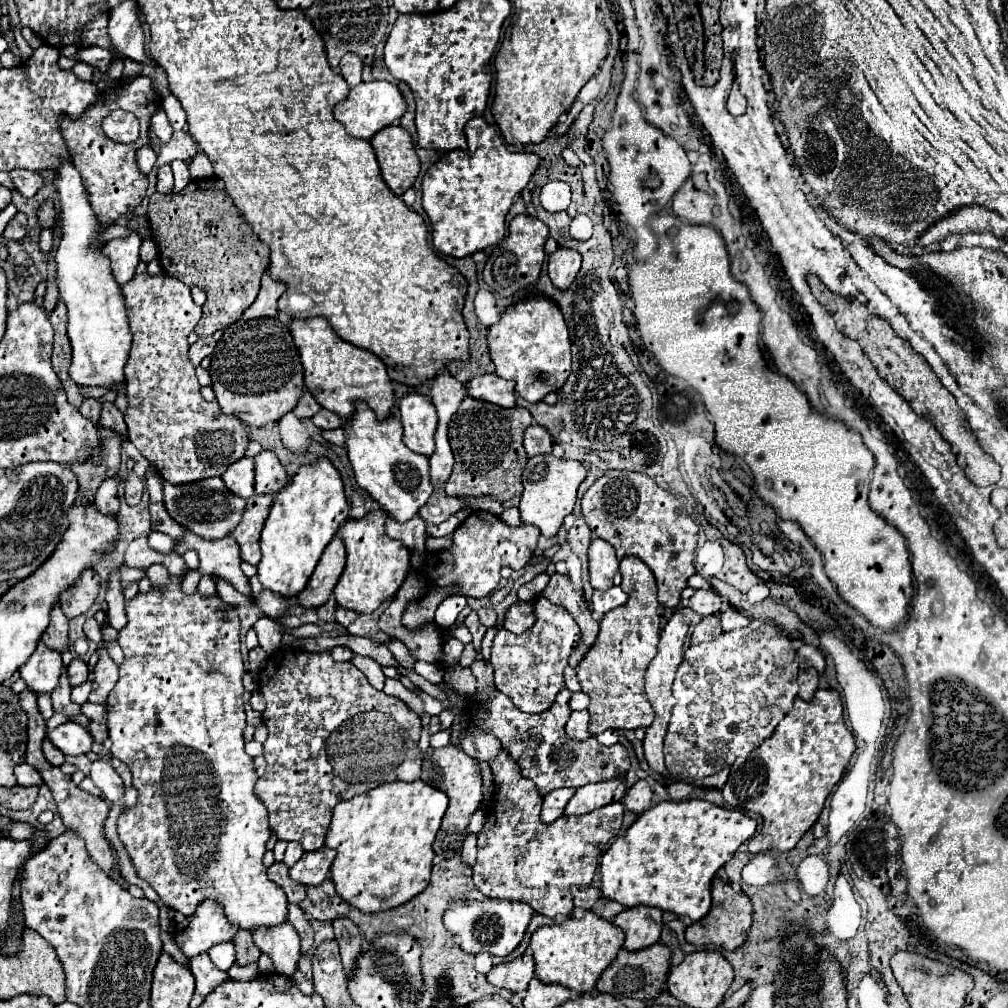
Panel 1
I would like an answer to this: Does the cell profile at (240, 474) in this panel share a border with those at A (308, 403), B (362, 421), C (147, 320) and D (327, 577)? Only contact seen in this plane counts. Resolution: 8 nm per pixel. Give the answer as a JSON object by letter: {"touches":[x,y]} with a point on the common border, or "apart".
{"A":"apart","B":"apart","C":{"touches":[231,464]},"D":"apart"}

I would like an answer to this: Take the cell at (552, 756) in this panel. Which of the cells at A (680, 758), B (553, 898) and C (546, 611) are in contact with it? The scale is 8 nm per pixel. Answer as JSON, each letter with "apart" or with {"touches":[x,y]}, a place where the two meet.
{"A":"apart","B":{"touches":[520,773]},"C":{"touches":[519,708]}}

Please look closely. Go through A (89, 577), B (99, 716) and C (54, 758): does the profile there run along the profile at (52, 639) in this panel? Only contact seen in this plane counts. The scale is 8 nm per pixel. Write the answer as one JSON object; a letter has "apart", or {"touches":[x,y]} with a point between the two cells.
{"A":{"touches":[63,611]},"B":"apart","C":"apart"}

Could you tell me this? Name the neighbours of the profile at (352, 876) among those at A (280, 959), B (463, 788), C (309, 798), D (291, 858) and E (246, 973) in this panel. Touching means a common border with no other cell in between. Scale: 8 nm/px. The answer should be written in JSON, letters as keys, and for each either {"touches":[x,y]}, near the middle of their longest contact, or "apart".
{"A":"apart","B":{"touches":[445,810]},"C":{"touches":[358,795]},"D":"apart","E":"apart"}

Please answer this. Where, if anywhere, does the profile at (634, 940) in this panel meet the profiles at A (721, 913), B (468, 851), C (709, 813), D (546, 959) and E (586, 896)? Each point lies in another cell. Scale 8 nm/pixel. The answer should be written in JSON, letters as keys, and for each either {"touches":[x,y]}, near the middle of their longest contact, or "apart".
{"A":"apart","B":"apart","C":{"touches":[645,905]},"D":{"touches":[622,930]},"E":"apart"}

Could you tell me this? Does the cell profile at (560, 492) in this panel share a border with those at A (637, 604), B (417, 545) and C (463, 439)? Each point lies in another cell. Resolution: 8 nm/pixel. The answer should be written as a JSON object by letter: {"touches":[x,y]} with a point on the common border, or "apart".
{"A":"apart","B":"apart","C":{"touches":[521,476]}}

